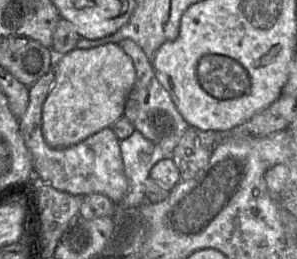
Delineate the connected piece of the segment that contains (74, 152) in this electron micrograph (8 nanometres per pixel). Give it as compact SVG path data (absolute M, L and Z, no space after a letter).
M50 69L29 87L29 102L25 113L18 119L19 131L32 156L34 176L56 190L72 195L102 194L119 204L128 190L128 179L120 151L120 140L111 127L104 128L85 140L61 149L47 145L42 134L42 108L55 79Z

